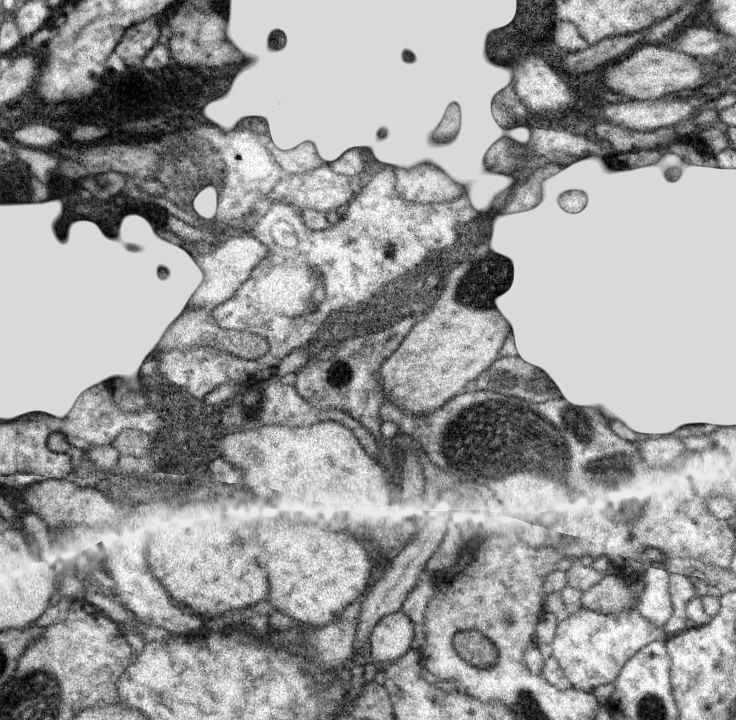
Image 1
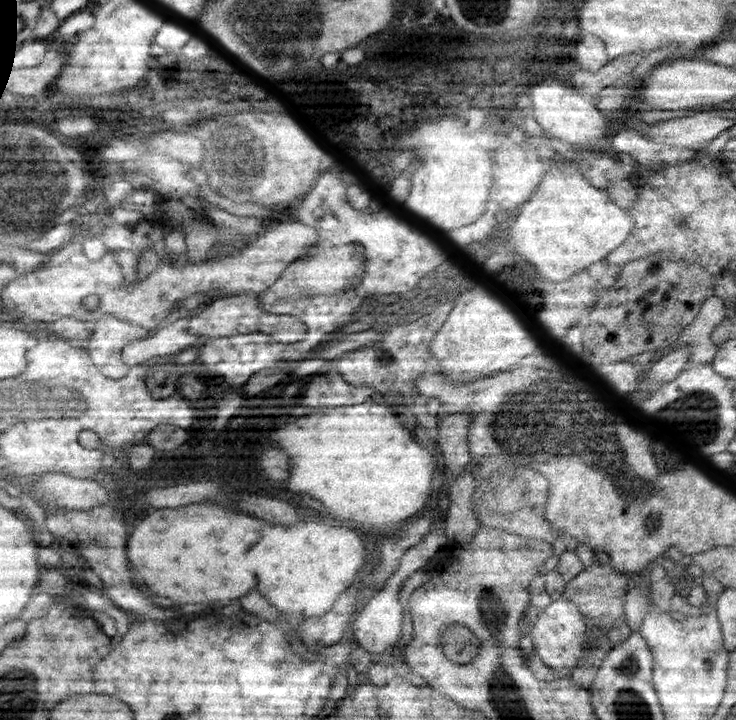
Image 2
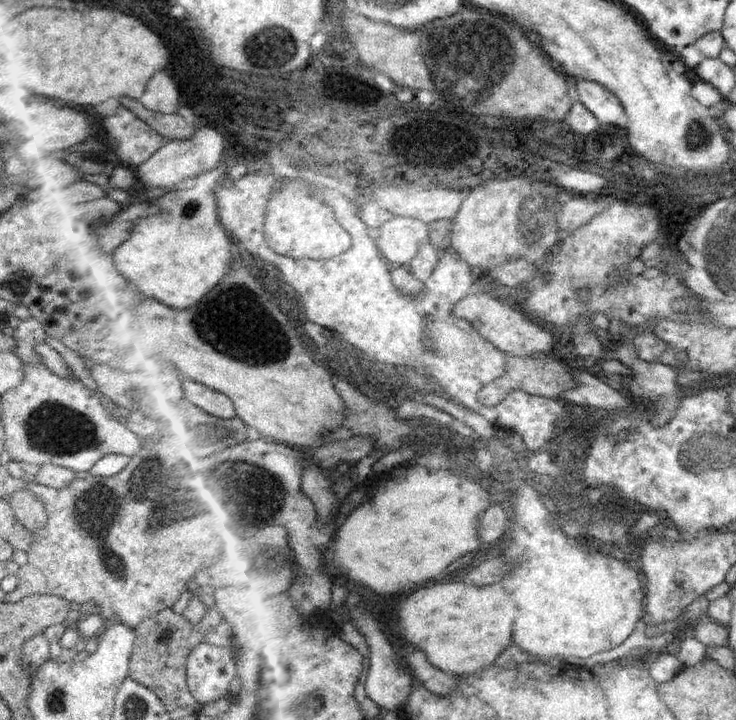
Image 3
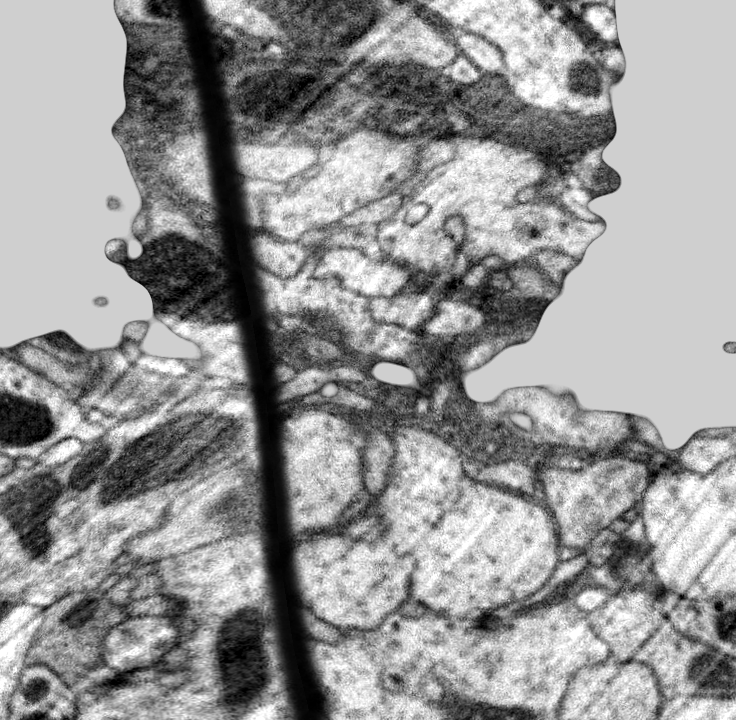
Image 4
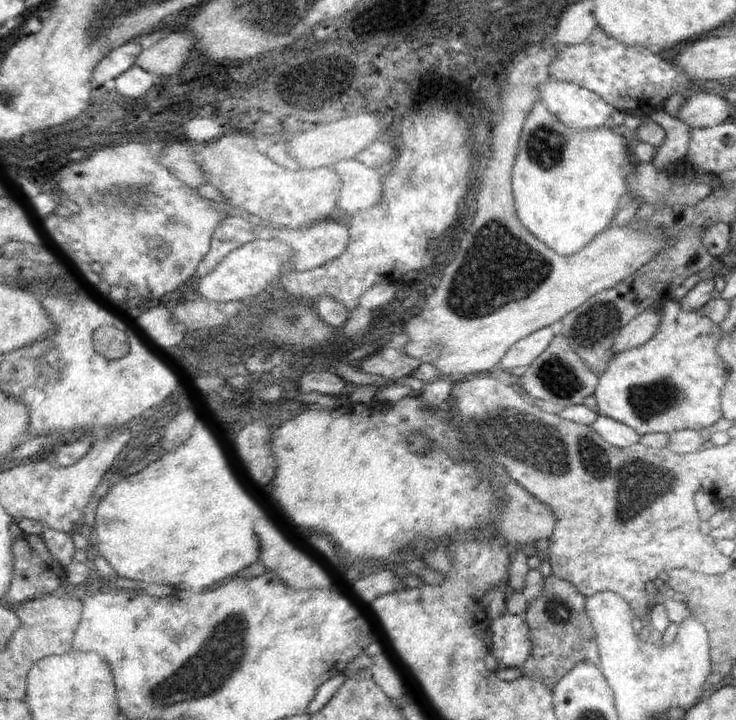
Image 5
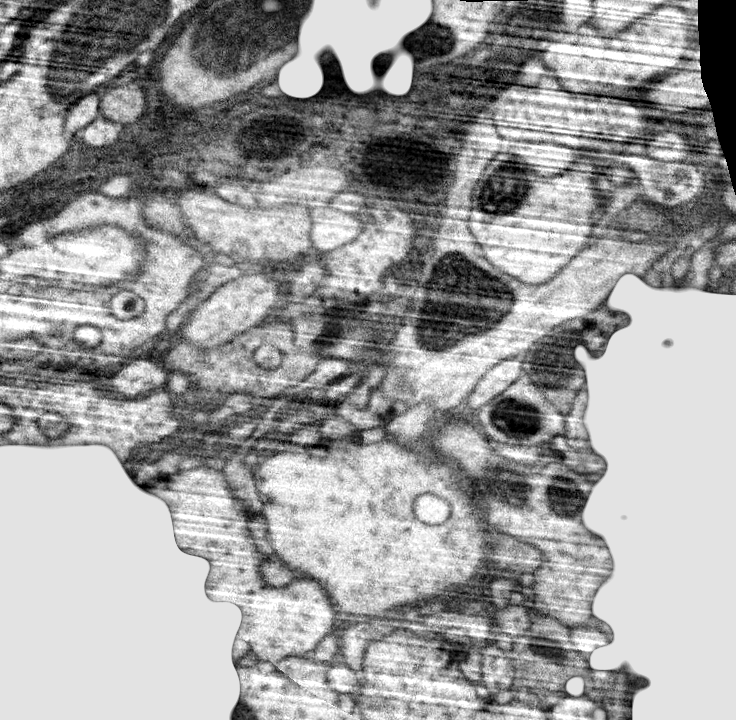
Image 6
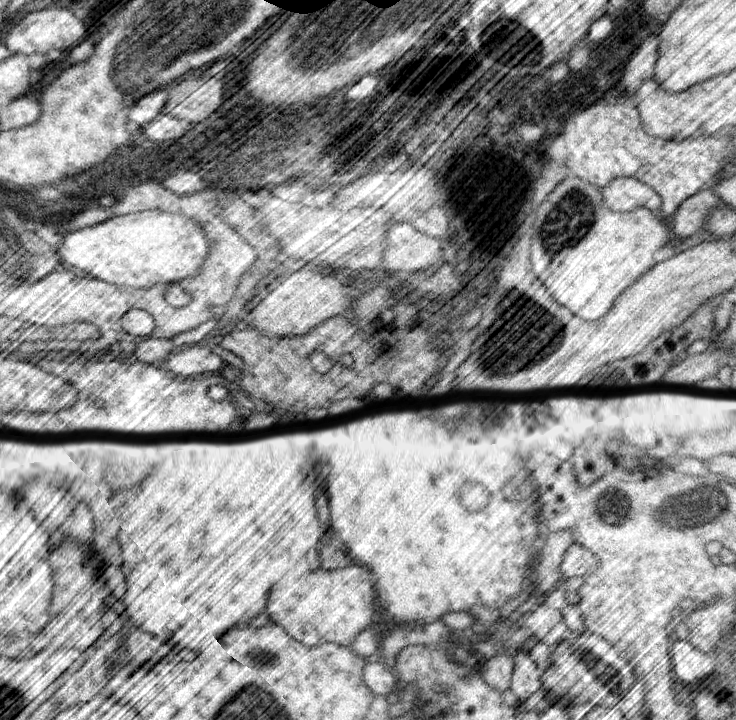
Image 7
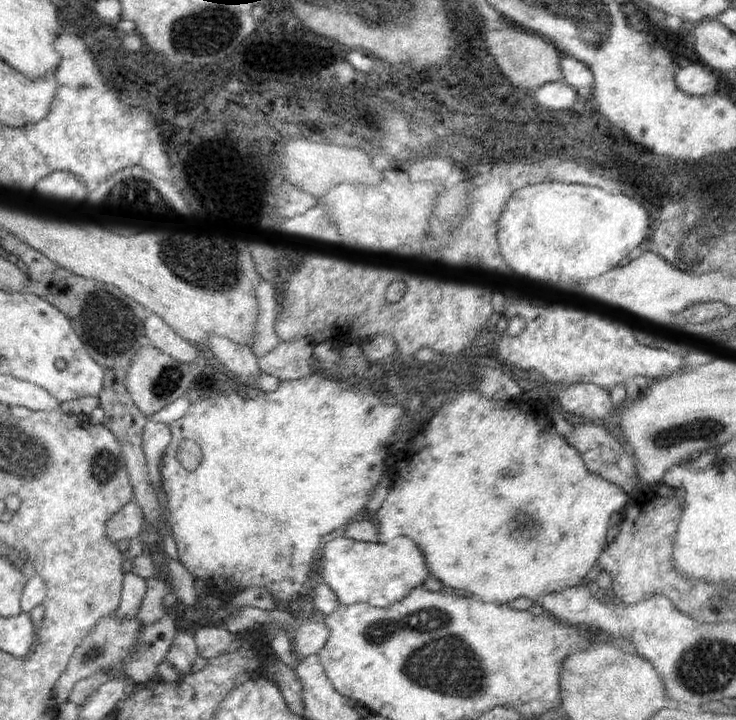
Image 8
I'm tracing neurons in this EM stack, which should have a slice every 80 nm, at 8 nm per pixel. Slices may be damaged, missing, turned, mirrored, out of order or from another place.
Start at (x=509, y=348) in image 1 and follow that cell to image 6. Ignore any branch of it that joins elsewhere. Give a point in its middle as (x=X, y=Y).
(x=502, y=377)

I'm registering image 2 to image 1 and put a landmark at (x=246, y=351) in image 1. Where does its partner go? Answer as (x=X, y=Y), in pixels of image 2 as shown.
(x=285, y=337)

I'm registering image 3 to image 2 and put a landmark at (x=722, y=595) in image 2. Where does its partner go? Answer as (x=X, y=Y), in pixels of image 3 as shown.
(x=45, y=637)

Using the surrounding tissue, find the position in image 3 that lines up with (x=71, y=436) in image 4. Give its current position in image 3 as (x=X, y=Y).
(x=120, y=451)

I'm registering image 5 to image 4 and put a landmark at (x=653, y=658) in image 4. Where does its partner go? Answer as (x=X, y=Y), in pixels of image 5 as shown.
(x=27, y=664)

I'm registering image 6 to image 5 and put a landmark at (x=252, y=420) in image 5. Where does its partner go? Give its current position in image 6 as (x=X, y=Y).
(x=229, y=458)

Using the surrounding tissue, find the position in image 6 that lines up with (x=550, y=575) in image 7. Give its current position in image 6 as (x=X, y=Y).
(x=513, y=575)

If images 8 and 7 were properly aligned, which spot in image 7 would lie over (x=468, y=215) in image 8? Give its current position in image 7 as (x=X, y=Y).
(x=248, y=232)

